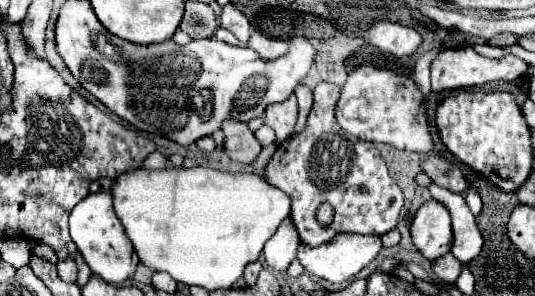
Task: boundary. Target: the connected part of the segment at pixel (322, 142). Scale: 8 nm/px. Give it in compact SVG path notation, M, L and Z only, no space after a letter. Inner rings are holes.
M321 82L313 90L313 108L307 118L307 126L301 134L289 136L273 154L271 162L265 168L265 178L279 190L283 190L291 198L291 220L299 232L299 238L307 246L319 246L329 242L335 234L341 232L353 232L353 234L369 234L369 236L383 236L385 232L393 230L399 222L399 212L403 208L403 192L393 182L393 178L387 172L387 164L383 162L379 150L375 144L355 138L353 134L347 134L335 120L335 106L339 100L339 86ZM319 204L331 204L333 206L333 222L321 224L317 220L317 208Z

